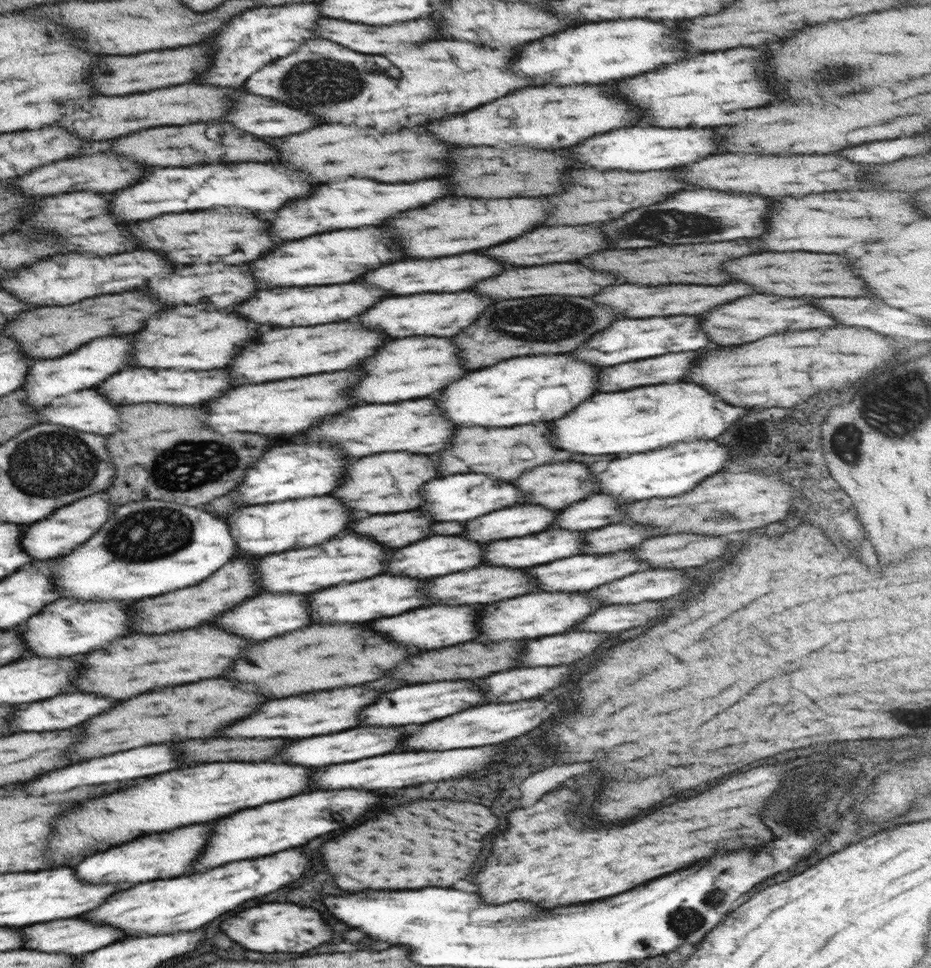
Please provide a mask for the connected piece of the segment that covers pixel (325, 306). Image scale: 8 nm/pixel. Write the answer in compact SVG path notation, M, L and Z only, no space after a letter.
M336 284L336 286L306 286L306 288L284 288L284 290L262 290L250 296L242 304L234 306L232 312L244 316L246 320L254 320L256 324L274 324L274 326L316 326L338 320L348 320L368 306L380 302L384 292L374 286L364 284Z

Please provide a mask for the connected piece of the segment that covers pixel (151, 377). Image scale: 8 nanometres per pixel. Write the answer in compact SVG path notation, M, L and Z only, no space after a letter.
M134 368L126 372L118 372L112 378L96 385L96 390L106 396L112 404L142 404L142 402L158 402L158 404L200 404L210 398L216 398L232 388L232 380L224 370L202 370L202 372L182 372L182 370L144 370Z

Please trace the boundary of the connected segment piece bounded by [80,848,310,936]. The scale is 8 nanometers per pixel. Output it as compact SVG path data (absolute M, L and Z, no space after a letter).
M284 850L266 858L232 862L228 866L220 866L216 870L208 870L194 876L180 876L132 886L130 890L112 894L108 902L80 918L120 928L126 936L160 936L174 932L192 932L212 922L214 918L244 906L254 898L266 896L296 882L308 868L310 856L304 850Z

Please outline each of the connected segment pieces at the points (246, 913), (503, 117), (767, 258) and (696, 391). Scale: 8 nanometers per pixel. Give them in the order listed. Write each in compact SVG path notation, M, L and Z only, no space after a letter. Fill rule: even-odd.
M262 904L238 912L236 916L224 920L220 928L238 944L254 952L304 952L328 942L332 938L332 928L314 908L302 908L296 904Z
M542 86L514 90L510 96L474 108L468 114L428 122L428 130L440 140L460 146L510 144L532 148L566 148L594 134L626 128L626 124L636 126L636 116L638 112L634 108L628 110L628 104L610 92L608 86Z
M764 252L764 254L752 254L752 256L724 262L724 270L730 274L732 280L750 284L750 286L754 286L756 292L762 292L762 294L776 294L776 296L788 296L788 298L794 298L794 296L856 298L856 296L868 294L864 290L864 286L860 286L860 280L854 276L854 272L850 272L850 266L844 264L838 254ZM776 280L778 280L778 288L776 288Z
M656 384L656 386L642 386L626 392L606 392L588 398L566 416L552 422L552 444L560 450L576 452L576 454L638 454L656 448L664 448L676 442L690 442L690 440L712 440L720 436L728 426L732 426L740 416L744 416L744 408L734 408L720 402L708 390L698 384Z

